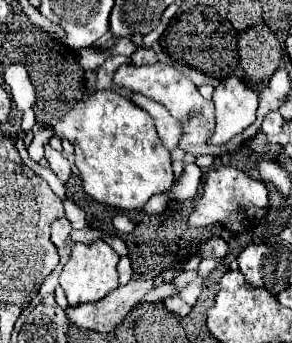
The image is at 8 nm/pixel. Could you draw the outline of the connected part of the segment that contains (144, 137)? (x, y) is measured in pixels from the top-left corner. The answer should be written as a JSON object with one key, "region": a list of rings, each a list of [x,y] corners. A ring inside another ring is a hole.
{"region":[[[112,90],[84,92],[82,100],[54,126],[54,132],[74,144],[84,192],[96,202],[140,210],[150,196],[166,192],[172,186],[170,152],[160,142],[150,114]]]}

